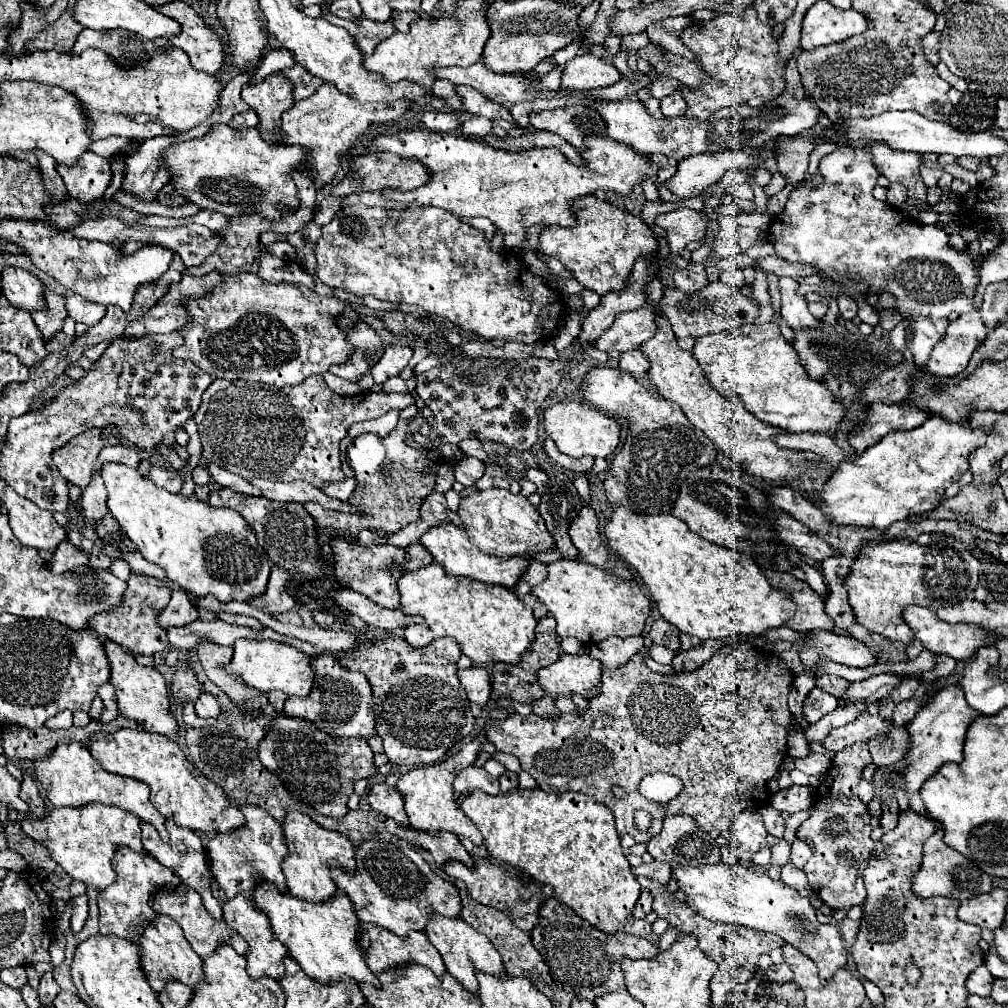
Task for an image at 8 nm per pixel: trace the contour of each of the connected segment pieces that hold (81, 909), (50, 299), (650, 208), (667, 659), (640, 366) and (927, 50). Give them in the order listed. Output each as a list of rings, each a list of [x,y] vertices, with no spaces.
[[[82,894],[82,896],[76,896],[72,900],[72,918],[70,918],[70,926],[72,926],[72,932],[80,932],[84,922],[86,922],[86,916],[88,916],[88,896]]]
[[[44,292],[46,296],[46,304],[48,304],[48,310],[46,312],[34,312],[32,318],[34,318],[34,324],[36,328],[40,330],[42,334],[42,340],[48,342],[56,332],[62,330],[64,326],[64,320],[68,316],[68,310],[66,310],[66,300],[54,292]]]
[[[647,201],[644,204],[640,217],[642,218],[642,220],[644,220],[644,222],[652,225],[658,215],[677,210],[682,206],[682,201],[678,201],[676,203]]]
[[[650,646],[650,648],[648,648],[648,656],[650,656],[652,660],[660,662],[660,664],[670,664],[672,658],[674,658],[674,654],[676,654],[676,652],[670,652],[670,650],[662,648],[662,646]]]
[[[628,350],[628,352],[620,354],[618,362],[620,362],[618,368],[624,372],[630,372],[632,376],[642,376],[648,372],[648,360],[638,350]]]
[[[930,32],[922,38],[922,48],[924,48],[924,56],[926,56],[926,62],[936,66],[940,60],[938,60],[938,54],[936,54],[936,46],[938,46],[938,40],[940,40],[940,34],[936,32]]]

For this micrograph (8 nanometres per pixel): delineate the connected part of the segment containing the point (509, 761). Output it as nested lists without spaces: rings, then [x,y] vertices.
[[[496,752],[494,754],[494,758],[498,760],[498,762],[502,762],[504,766],[506,766],[506,770],[510,770],[510,772],[520,772],[522,768],[520,768],[520,762],[514,758],[514,756],[506,756],[506,754],[500,754],[500,752]]]

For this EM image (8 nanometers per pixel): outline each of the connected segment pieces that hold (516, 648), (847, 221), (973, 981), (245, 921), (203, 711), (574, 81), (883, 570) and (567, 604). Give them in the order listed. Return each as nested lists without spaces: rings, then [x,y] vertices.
[[[438,562],[416,572],[406,572],[398,588],[402,594],[402,612],[424,618],[424,626],[408,626],[404,630],[406,642],[414,648],[428,646],[440,636],[450,636],[474,664],[518,664],[522,652],[536,640],[532,608],[524,606],[508,588],[482,584],[472,578],[446,576],[444,566]]]
[[[836,148],[834,152],[826,154],[820,160],[820,176],[824,184],[798,184],[790,192],[782,214],[776,216],[776,224],[770,224],[768,228],[768,242],[774,246],[780,258],[814,266],[822,274],[826,292],[834,298],[838,294],[852,296],[852,292],[892,294],[896,298],[894,310],[910,320],[908,326],[912,330],[912,340],[908,340],[906,346],[914,354],[916,364],[926,364],[934,344],[942,340],[942,330],[946,330],[948,316],[952,312],[976,310],[972,298],[976,294],[976,286],[980,284],[980,268],[986,254],[972,258],[968,250],[958,252],[950,246],[948,234],[938,226],[918,222],[911,226],[914,223],[906,221],[896,208],[878,202],[873,196],[878,170],[874,168],[872,154],[866,148],[858,148],[854,152],[850,152],[850,148]]]
[[[978,966],[966,980],[966,988],[970,994],[978,994],[978,996],[990,996],[992,990],[992,982],[994,976],[988,972],[986,966]]]
[[[242,894],[234,896],[234,898],[222,898],[222,912],[224,912],[224,920],[226,924],[230,924],[230,928],[234,928],[246,942],[248,942],[248,954],[246,954],[246,960],[248,960],[248,966],[246,966],[246,972],[258,980],[262,976],[272,976],[274,980],[280,980],[282,978],[282,972],[284,972],[284,958],[286,958],[286,946],[280,944],[278,938],[272,936],[270,932],[270,924],[266,920],[266,916],[256,910],[248,898],[244,898]]]
[[[202,692],[198,696],[198,700],[194,702],[196,706],[196,714],[200,718],[216,718],[220,714],[220,708],[218,708],[218,700],[214,696],[210,696],[208,692]]]
[[[580,54],[572,58],[562,76],[562,88],[570,90],[590,90],[612,86],[620,80],[620,72],[606,60],[592,54]]]
[[[900,538],[896,542],[878,544],[876,548],[864,548],[862,556],[852,564],[852,572],[846,578],[846,590],[858,624],[866,626],[870,632],[882,634],[888,640],[908,646],[914,636],[902,618],[906,606],[916,604],[938,610],[962,600],[974,600],[978,580],[980,560],[964,546],[920,546]]]
[[[562,558],[560,562],[550,564],[548,578],[534,588],[534,594],[556,618],[558,636],[574,636],[582,644],[598,644],[610,636],[626,638],[642,634],[646,620],[652,614],[650,600],[640,584],[622,580],[582,560]]]

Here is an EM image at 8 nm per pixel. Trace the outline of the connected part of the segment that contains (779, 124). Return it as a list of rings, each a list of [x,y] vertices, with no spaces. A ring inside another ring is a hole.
[[[800,48],[790,58],[790,64],[786,68],[786,86],[782,94],[770,102],[766,102],[762,108],[750,108],[750,106],[738,106],[738,108],[720,108],[714,112],[708,120],[688,120],[684,116],[676,118],[664,118],[656,120],[648,114],[642,102],[636,100],[618,100],[618,102],[594,102],[594,108],[600,112],[600,116],[606,120],[606,132],[612,140],[630,144],[642,154],[664,154],[674,160],[684,160],[694,154],[704,152],[724,152],[724,150],[742,150],[742,148],[758,148],[766,142],[774,140],[776,136],[800,136],[802,130],[810,130],[818,118],[822,116],[820,108],[816,106],[814,98],[806,94],[798,68],[794,64],[794,58],[798,56]]]

